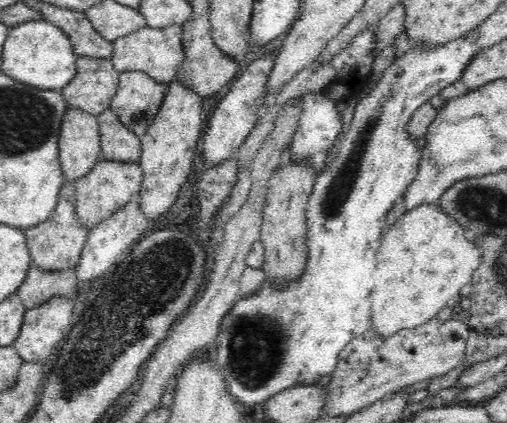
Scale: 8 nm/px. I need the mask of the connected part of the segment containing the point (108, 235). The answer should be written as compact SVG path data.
M135 198L130 203L126 203L122 209L118 209L114 215L110 215L108 219L100 221L96 227L88 230L86 237L86 245L82 247L80 253L80 263L74 267L74 271L80 283L92 281L96 277L102 277L114 263L131 251L138 242L144 229L148 227L150 219L142 213L138 199Z

